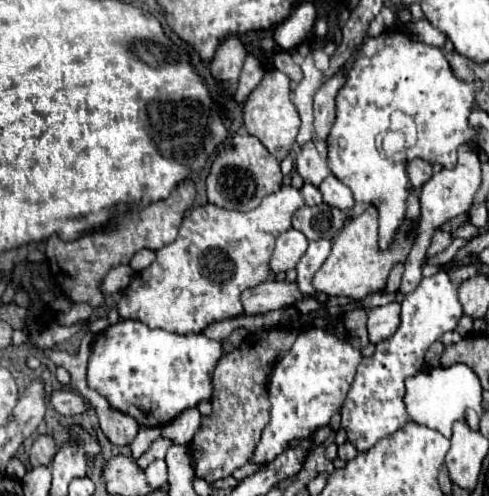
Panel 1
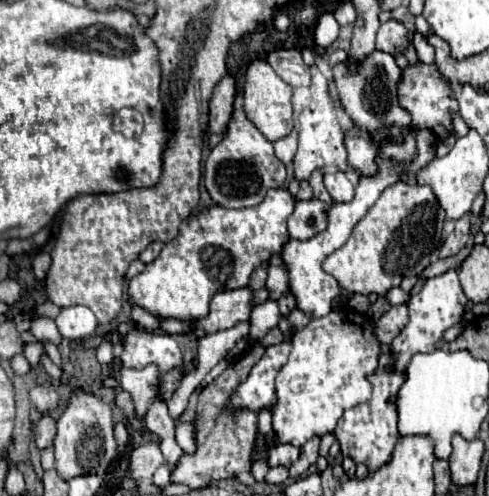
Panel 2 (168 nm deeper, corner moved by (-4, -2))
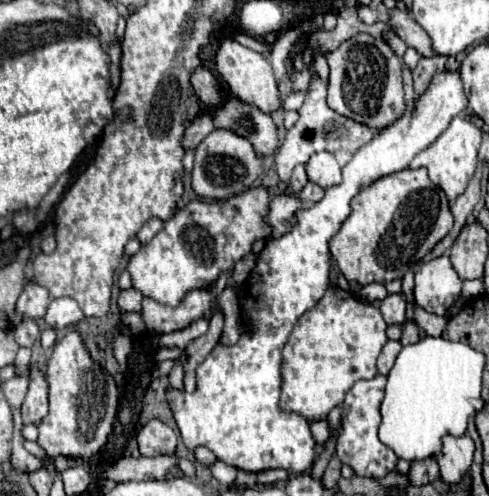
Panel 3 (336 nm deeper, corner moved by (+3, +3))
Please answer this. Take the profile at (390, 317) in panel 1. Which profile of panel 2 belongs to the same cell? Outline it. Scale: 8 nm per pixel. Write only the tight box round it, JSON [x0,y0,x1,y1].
[375,305,409,345]

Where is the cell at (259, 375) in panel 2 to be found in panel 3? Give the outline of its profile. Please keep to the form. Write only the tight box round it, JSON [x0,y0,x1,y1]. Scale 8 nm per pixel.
[166,72,466,474]

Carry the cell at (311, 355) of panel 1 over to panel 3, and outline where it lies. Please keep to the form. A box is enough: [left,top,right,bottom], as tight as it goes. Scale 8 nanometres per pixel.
[280,288,388,422]

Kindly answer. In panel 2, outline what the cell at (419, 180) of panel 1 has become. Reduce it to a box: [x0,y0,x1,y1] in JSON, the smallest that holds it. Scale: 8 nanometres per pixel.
[333,51,417,163]

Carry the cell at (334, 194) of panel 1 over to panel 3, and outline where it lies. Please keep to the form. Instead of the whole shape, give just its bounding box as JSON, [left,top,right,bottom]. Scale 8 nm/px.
[306,152,342,188]

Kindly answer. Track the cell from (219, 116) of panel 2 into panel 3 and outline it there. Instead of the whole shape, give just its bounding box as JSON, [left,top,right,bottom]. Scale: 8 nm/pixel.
[182,112,216,150]

